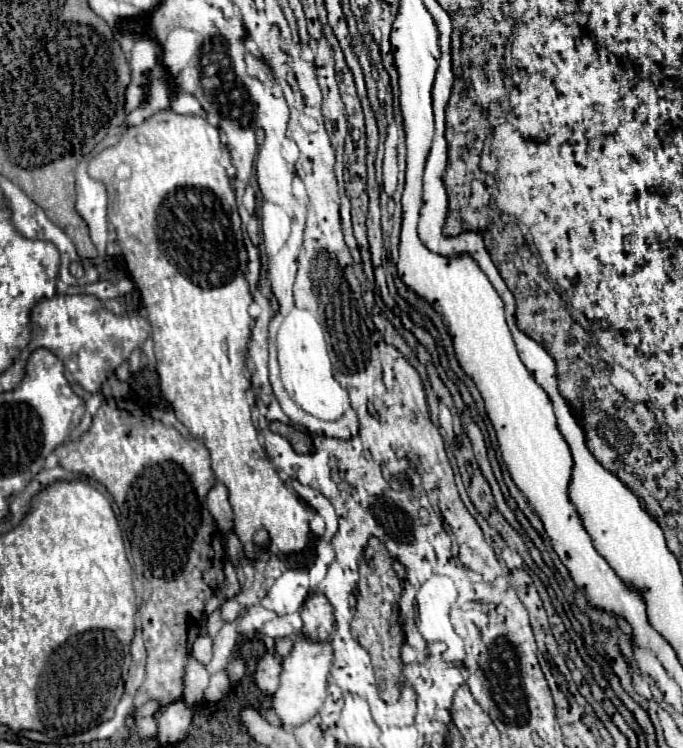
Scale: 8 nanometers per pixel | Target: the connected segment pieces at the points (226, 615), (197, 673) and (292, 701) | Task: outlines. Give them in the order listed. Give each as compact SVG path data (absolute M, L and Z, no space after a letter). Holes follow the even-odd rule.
M224 600L222 606L224 606L224 608L220 610L220 614L222 614L224 620L236 620L236 618L242 614L240 604L236 604L234 600Z
M188 656L184 668L184 696L182 696L188 706L202 702L204 690L208 688L208 678L210 674L204 668L204 664L200 664L194 656Z
M300 636L296 640L292 654L284 660L280 688L276 690L276 694L272 698L272 708L282 722L282 728L292 732L294 728L308 722L320 710L320 706L326 698L330 668L332 668L332 650L328 644L318 644L318 642L312 644L304 636ZM320 650L326 650L326 654L320 654Z

